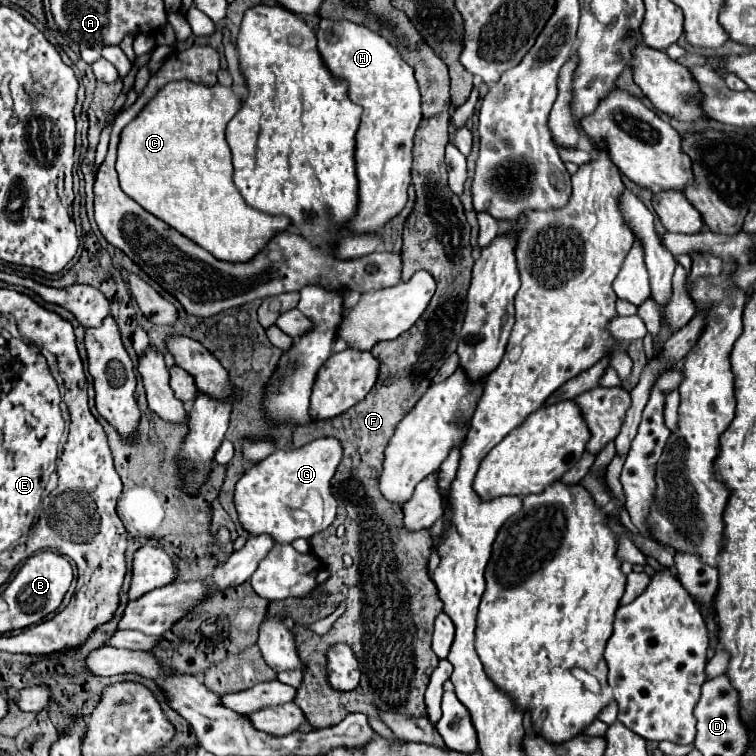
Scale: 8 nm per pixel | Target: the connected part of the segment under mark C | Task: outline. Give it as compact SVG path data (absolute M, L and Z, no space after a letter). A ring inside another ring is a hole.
M169 82L143 108L143 112L121 132L117 154L117 174L125 194L129 194L145 210L167 222L171 228L175 228L189 240L197 242L209 252L215 252L217 258L229 262L247 262L269 242L269 238L289 228L289 218L269 216L251 208L231 180L233 164L231 150L225 142L225 126L239 108L239 96L233 94L231 88L225 88L221 84L209 88L193 82ZM217 240L225 244L223 250L213 248Z

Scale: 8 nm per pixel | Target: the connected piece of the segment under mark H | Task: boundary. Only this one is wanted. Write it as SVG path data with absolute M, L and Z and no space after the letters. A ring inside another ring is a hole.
M321 20L317 40L327 68L349 82L349 98L363 106L355 150L361 198L359 210L347 228L351 232L377 232L403 210L411 184L411 148L421 122L421 96L413 68L401 60L383 36L347 20Z

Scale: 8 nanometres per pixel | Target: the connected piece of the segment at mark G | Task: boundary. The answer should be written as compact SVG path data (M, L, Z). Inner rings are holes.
M317 438L301 448L277 450L253 464L235 486L235 506L239 522L249 534L269 534L279 544L295 538L311 538L335 520L337 500L331 494L331 478L341 464L343 448L339 440Z

